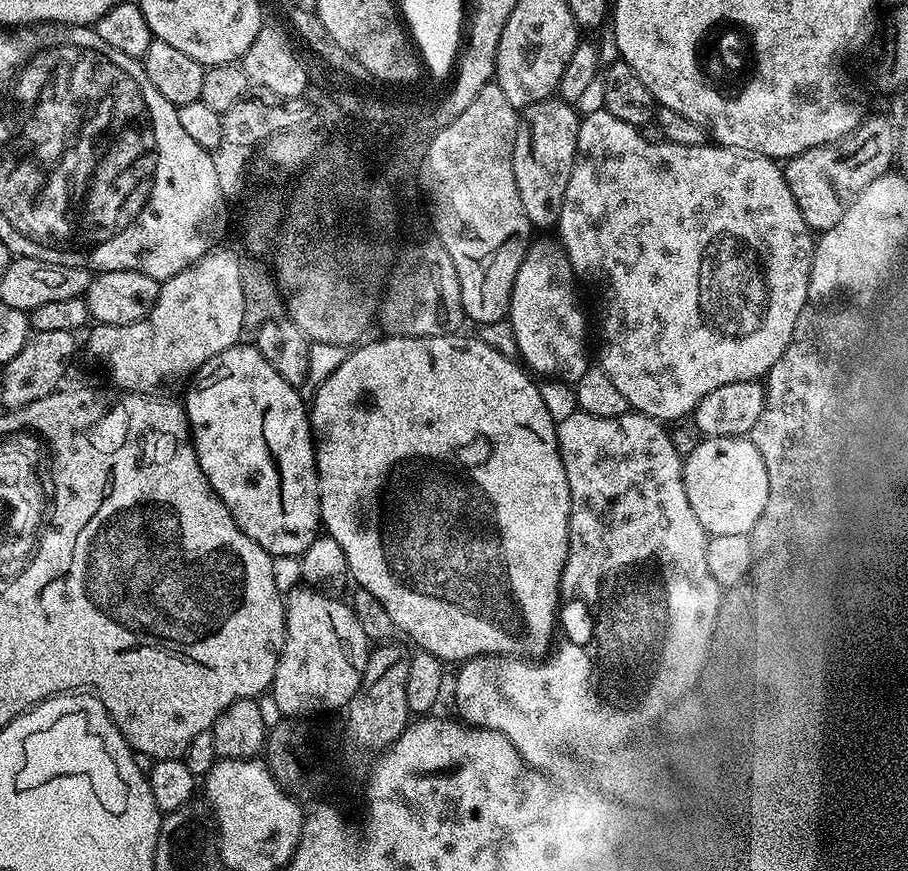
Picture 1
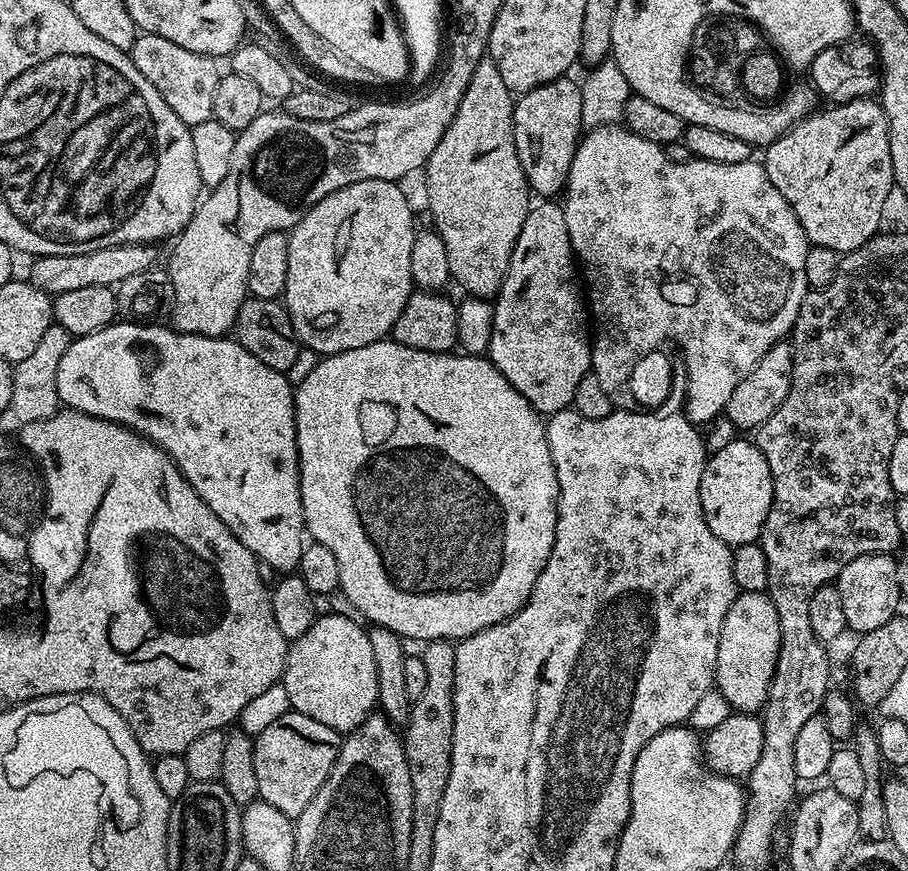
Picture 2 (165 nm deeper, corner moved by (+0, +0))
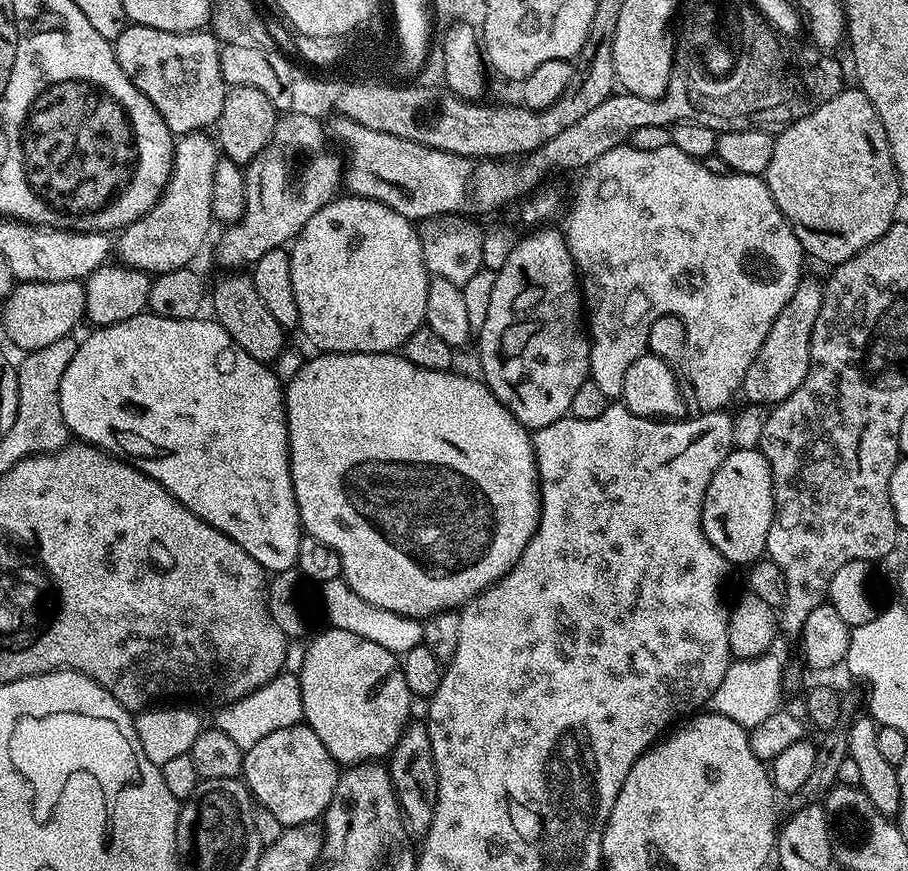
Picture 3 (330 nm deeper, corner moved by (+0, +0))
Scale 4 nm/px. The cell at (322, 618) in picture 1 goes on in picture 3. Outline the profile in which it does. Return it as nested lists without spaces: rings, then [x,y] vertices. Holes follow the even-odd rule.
[[[325,629],[305,647],[305,661],[298,673],[303,723],[322,738],[322,746],[330,750],[337,765],[383,761],[408,727],[414,703],[397,653],[370,642],[370,638],[350,634],[350,630]]]

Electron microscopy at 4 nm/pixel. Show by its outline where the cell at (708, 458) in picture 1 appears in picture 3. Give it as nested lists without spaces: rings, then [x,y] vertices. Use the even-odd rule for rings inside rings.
[[[736,448],[729,452],[722,466],[718,466],[714,478],[710,478],[710,486],[704,491],[702,526],[706,538],[710,538],[713,546],[727,558],[729,565],[751,566],[765,555],[772,525],[772,513],[775,510],[776,497],[772,494],[772,471],[768,459],[757,449]]]

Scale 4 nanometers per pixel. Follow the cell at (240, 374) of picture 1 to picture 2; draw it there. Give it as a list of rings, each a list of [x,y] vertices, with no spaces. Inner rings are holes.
[[[113,322],[107,324],[102,330],[98,330],[94,334],[86,334],[85,336],[77,336],[73,339],[71,346],[66,350],[66,354],[62,354],[62,362],[58,362],[58,394],[60,395],[61,405],[65,409],[74,412],[85,412],[94,418],[102,418],[110,423],[118,423],[127,428],[133,429],[138,435],[144,436],[147,440],[152,440],[163,452],[168,455],[171,460],[176,463],[178,470],[190,482],[190,486],[194,486],[194,490],[198,494],[198,498],[202,498],[202,502],[206,502],[206,506],[210,506],[210,510],[214,510],[214,514],[218,514],[218,518],[222,518],[222,522],[234,534],[234,538],[238,538],[238,542],[242,542],[242,546],[246,546],[254,553],[256,559],[261,565],[273,568],[277,574],[292,574],[300,567],[300,559],[306,547],[306,529],[304,527],[304,511],[302,510],[302,498],[300,497],[300,459],[298,458],[298,450],[296,449],[296,398],[294,395],[294,385],[288,380],[287,375],[278,370],[274,370],[270,366],[266,366],[266,362],[258,362],[258,358],[254,358],[254,354],[250,354],[250,350],[246,350],[235,338],[228,336],[199,336],[198,334],[190,334],[189,332],[178,332],[171,326],[165,326],[160,322]]]

